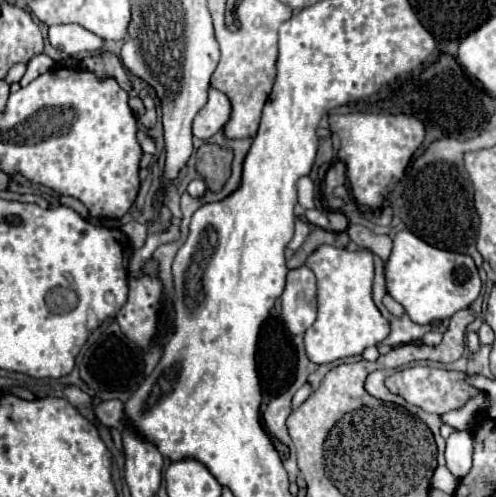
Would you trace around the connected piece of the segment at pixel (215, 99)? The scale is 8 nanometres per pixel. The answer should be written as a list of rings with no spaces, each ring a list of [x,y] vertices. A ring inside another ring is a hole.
[[[210,88],[206,106],[196,114],[196,118],[192,122],[192,134],[196,138],[208,140],[210,136],[214,136],[216,132],[222,130],[222,126],[228,122],[228,118],[230,118],[230,100],[228,100],[228,96],[220,90]]]

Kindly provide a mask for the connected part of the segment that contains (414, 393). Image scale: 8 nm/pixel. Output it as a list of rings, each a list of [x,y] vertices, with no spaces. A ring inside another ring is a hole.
[[[412,366],[412,368],[404,368],[404,370],[388,376],[386,378],[386,388],[392,394],[402,396],[406,402],[422,408],[424,412],[442,414],[442,412],[450,412],[450,410],[462,408],[472,396],[480,394],[480,390],[474,388],[472,384],[468,384],[466,378],[468,378],[468,374],[458,372],[458,370],[442,370],[442,368],[430,368],[430,366]]]

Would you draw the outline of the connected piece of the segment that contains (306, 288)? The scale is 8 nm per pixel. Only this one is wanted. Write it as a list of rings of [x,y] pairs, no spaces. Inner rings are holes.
[[[306,266],[292,268],[286,278],[286,288],[280,296],[282,318],[292,336],[304,334],[316,320],[316,276]]]

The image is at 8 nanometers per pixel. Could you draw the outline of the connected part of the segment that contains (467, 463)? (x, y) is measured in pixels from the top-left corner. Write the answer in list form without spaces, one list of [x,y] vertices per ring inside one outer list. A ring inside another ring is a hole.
[[[452,432],[446,438],[446,466],[454,478],[468,474],[472,466],[472,436],[470,432]]]

